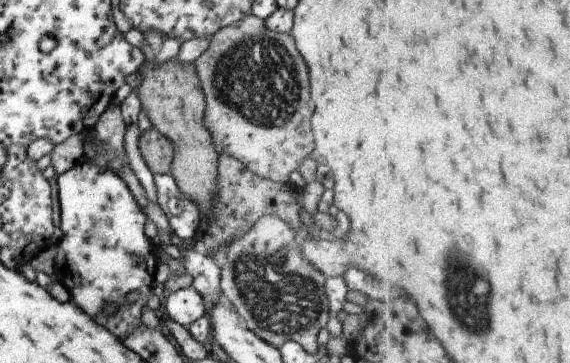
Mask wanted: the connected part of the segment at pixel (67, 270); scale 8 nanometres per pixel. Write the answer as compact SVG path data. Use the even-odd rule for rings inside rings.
M81 160L57 176L57 190L61 223L57 232L58 250L54 259L53 274L56 281L67 290L69 299L74 301L78 309L122 341L129 332L141 324L141 307L146 305L152 291L158 257L156 247L144 233L145 221L148 219L127 185L111 169L99 166L94 161ZM128 293L137 293L137 299L133 303L126 301ZM104 302L117 303L117 311L106 316L101 311Z

